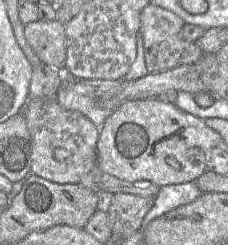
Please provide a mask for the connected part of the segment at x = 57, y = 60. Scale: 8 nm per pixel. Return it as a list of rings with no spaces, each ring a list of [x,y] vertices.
[[[38,20],[24,26],[24,35],[43,63],[65,73],[66,25],[59,20]]]

